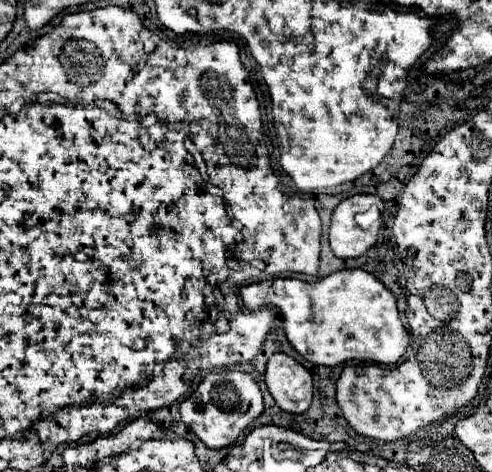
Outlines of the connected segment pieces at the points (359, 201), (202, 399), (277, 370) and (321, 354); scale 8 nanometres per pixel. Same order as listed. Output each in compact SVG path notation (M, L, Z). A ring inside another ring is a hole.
M355 194L345 198L331 216L331 228L329 228L329 242L331 250L337 258L359 258L365 254L377 240L375 232L363 230L355 222L355 214L359 210L367 210L371 206L377 206L383 210L383 200L375 194Z
M227 370L219 374L209 374L203 378L199 388L181 402L181 420L199 436L199 440L211 450L223 450L237 444L239 436L249 430L263 412L261 388L249 374Z
M273 354L267 362L265 384L277 406L291 414L303 414L311 406L311 372L287 354Z
M339 270L317 282L275 278L241 288L241 300L249 310L275 306L285 318L285 334L293 348L311 364L337 366L349 360L397 364L411 344L405 332L395 296L369 272Z

